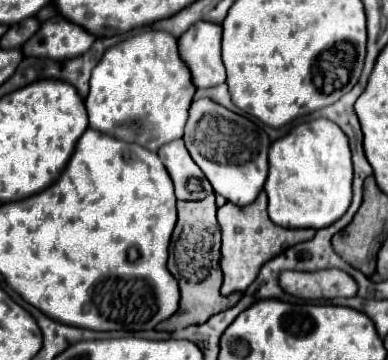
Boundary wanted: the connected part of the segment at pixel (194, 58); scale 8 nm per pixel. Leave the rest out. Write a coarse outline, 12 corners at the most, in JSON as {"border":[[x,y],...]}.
{"border":[[196,22],[178,40],[196,88],[226,82],[222,26]]}

